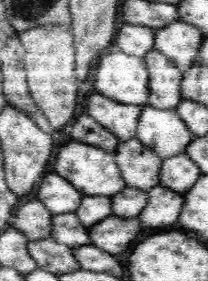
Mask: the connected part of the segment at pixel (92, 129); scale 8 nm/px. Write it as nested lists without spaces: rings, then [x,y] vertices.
[[[85,113],[76,118],[70,136],[72,140],[98,146],[109,153],[113,153],[121,142],[115,133],[111,133],[99,121]]]

